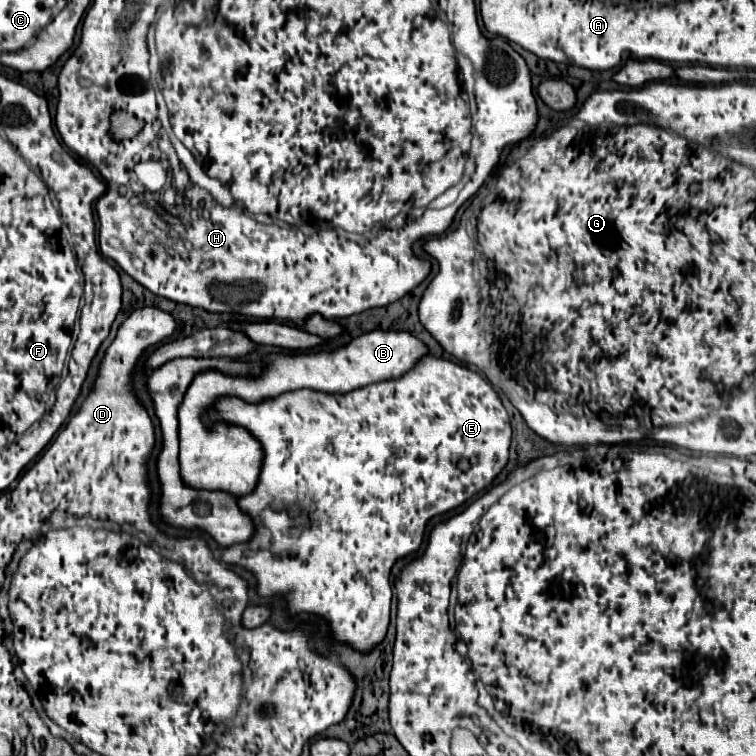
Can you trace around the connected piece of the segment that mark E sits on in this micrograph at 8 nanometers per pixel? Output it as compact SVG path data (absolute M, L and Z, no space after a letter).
M432 355L424 357L414 369L410 369L400 379L366 385L362 389L346 394L326 395L326 393L314 393L314 391L294 391L294 393L278 395L274 399L266 399L264 403L258 403L258 405L244 403L236 397L224 397L218 401L216 413L208 415L204 421L210 423L214 419L224 419L228 423L246 427L262 443L264 463L262 463L260 483L250 495L254 503L252 507L270 507L270 509L286 511L286 513L306 513L306 517L322 517L322 537L318 537L318 553L314 553L314 609L310 609L310 613L322 615L332 625L332 633L338 637L338 641L348 641L358 651L370 651L386 635L388 621L390 621L390 601L392 601L392 589L390 589L388 577L390 577L390 569L394 561L398 557L418 551L424 537L424 527L432 517L460 507L466 499L474 497L476 493L480 493L484 487L492 483L492 479L508 463L508 449L510 449L510 435L512 435L508 413L498 393L492 389L492 385L484 381L476 371L470 371L448 359L436 359Z

